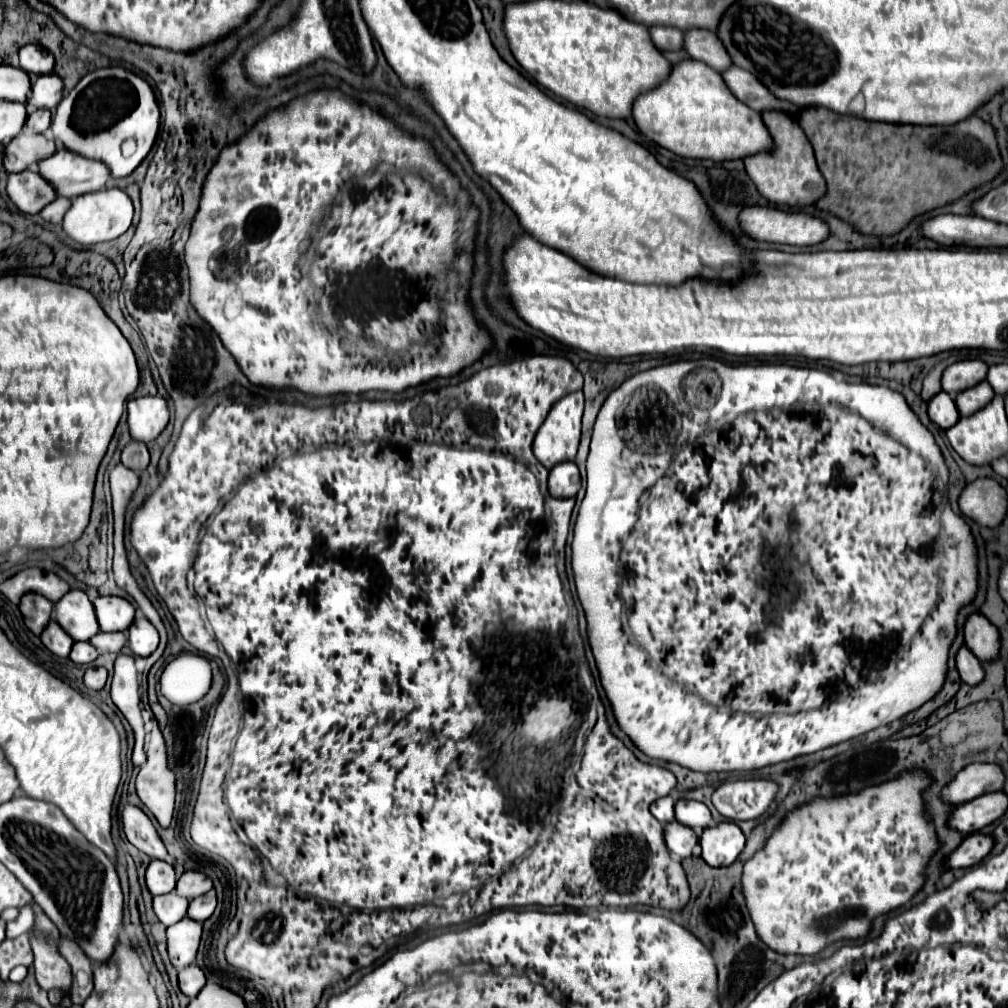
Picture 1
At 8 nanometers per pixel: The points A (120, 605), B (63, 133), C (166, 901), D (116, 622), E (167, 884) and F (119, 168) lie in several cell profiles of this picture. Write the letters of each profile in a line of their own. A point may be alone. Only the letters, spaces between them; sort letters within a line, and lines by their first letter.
A D
B F
C
E

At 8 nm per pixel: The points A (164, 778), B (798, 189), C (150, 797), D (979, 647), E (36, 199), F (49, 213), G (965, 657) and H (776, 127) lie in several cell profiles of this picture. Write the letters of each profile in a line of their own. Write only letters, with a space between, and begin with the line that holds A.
A C
B H
D
E
F
G

